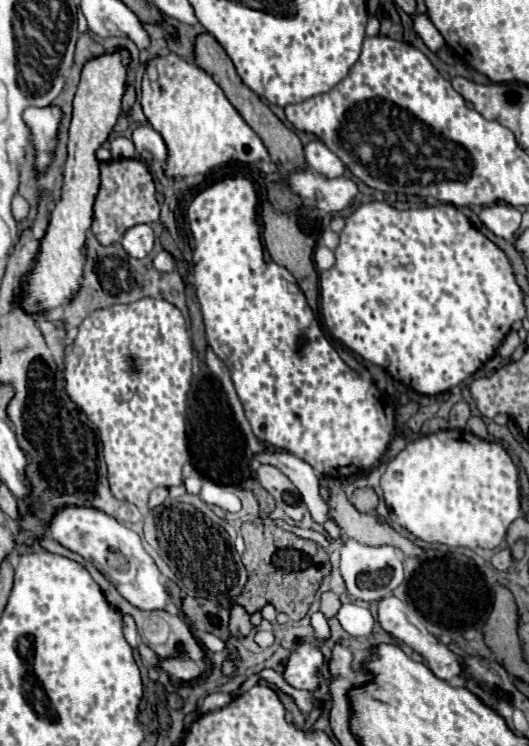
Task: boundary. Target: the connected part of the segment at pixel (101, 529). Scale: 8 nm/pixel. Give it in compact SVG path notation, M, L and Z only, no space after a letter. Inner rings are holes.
M64 505L58 507L52 515L50 523L50 537L56 539L60 545L68 547L74 553L80 553L84 559L92 561L96 569L120 591L120 595L138 609L166 609L168 607L168 589L162 583L162 573L156 567L154 559L144 551L138 533L128 529L126 525L118 523L114 517L106 515L94 507L78 507L78 505ZM118 559L126 561L126 569L120 567Z

